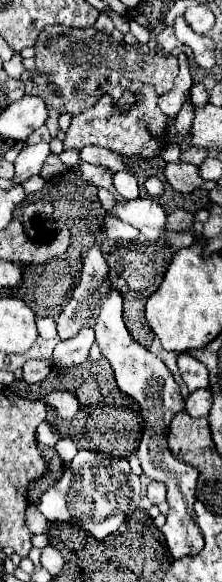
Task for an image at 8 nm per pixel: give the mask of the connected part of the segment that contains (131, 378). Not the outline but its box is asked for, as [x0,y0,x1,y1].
[95,281,203,559]

